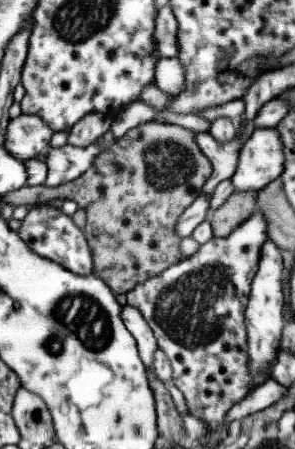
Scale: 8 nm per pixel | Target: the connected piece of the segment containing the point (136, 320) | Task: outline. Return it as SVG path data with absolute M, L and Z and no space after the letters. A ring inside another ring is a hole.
M126 303L123 306L122 317L126 327L137 339L140 357L143 363L147 365L149 373L150 370L153 370L154 353L159 349L158 338L155 336L148 320L137 307Z

